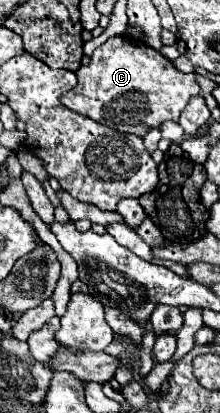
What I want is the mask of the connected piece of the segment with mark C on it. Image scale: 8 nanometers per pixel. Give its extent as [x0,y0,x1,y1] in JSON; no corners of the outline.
[61,36,201,136]

